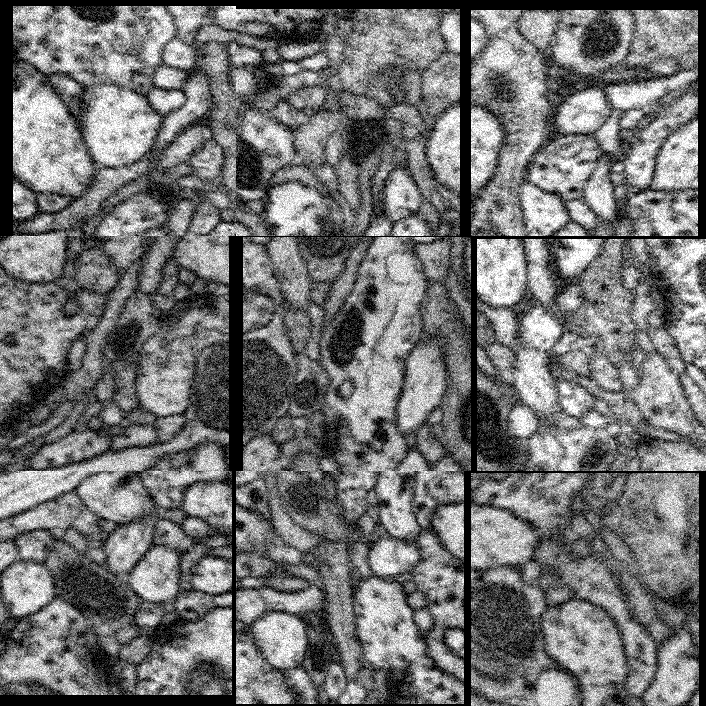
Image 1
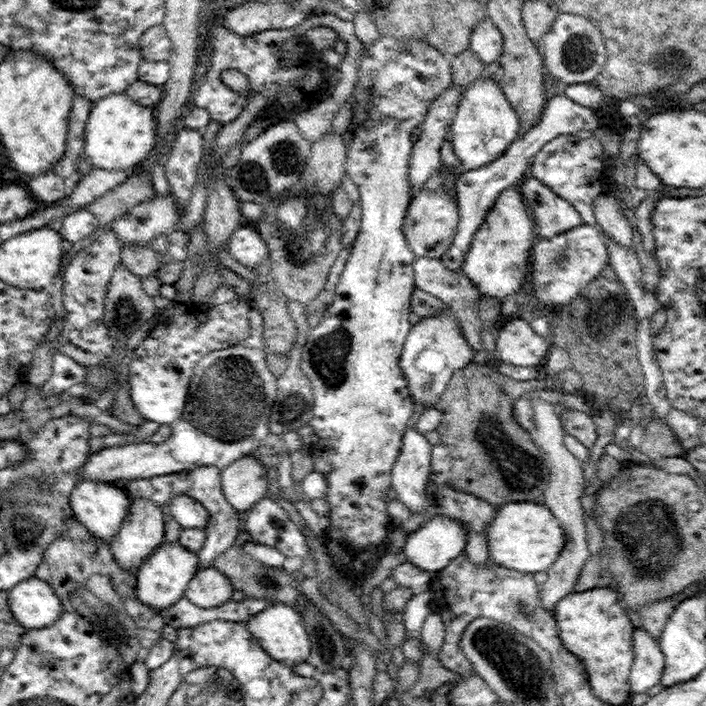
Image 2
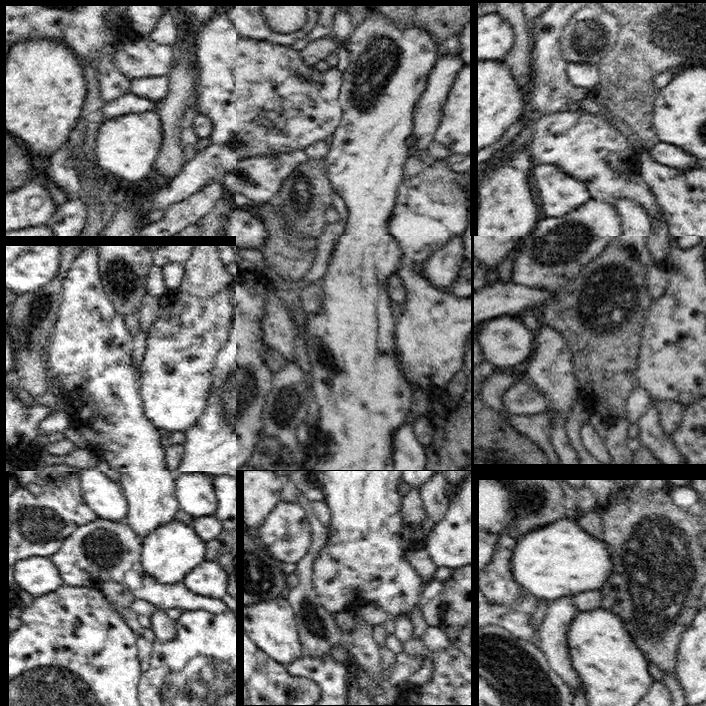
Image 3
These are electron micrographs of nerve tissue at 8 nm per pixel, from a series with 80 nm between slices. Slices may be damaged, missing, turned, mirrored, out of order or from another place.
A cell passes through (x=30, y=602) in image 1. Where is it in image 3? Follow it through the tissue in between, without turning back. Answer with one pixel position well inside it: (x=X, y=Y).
(x=38, y=575)

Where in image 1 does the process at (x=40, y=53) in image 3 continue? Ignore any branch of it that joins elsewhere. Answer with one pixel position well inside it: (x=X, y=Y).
(x=42, y=145)

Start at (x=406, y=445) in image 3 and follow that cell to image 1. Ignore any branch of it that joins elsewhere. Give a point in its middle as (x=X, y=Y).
(x=395, y=485)

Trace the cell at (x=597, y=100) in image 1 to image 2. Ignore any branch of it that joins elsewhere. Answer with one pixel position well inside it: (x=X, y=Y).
(x=477, y=190)

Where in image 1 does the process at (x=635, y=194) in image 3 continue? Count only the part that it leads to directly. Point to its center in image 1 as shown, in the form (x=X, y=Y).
(x=563, y=168)

